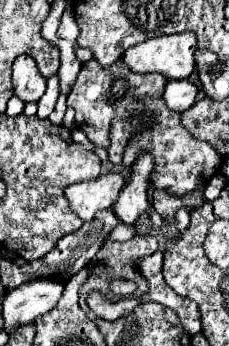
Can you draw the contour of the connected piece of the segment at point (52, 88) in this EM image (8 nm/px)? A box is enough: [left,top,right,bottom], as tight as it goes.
[37,75,59,119]

